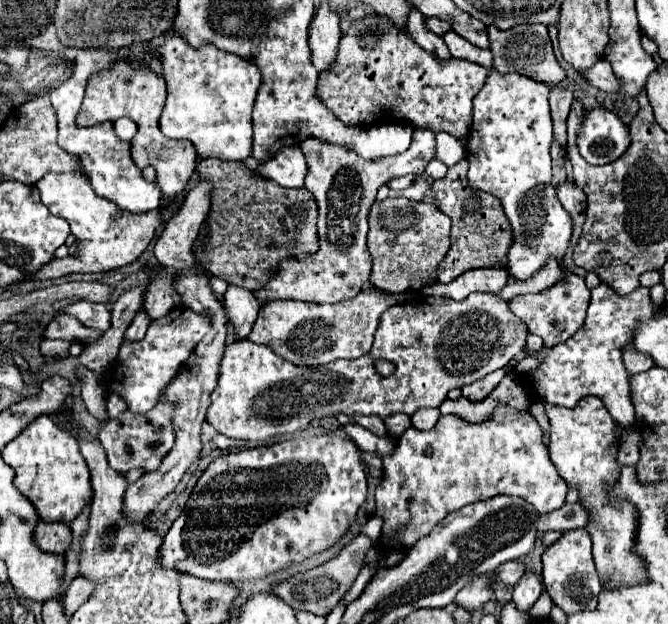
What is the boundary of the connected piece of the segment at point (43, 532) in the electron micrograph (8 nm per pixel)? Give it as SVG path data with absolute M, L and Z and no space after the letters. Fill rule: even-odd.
M36 524L34 542L42 552L64 554L72 544L72 532L68 524Z

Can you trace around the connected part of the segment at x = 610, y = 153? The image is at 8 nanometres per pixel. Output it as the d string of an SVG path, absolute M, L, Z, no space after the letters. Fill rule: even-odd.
M584 108L582 128L576 138L578 150L588 164L610 164L630 146L630 134L624 122L606 108Z

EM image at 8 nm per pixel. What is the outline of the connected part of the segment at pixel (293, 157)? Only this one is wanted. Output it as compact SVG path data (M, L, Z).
M298 144L286 146L280 152L276 152L276 156L272 156L270 160L260 162L256 172L278 182L284 188L302 188L304 176L308 172L306 156Z

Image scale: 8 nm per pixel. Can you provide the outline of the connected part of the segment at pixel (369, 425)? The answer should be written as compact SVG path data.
M350 414L352 424L360 424L362 428L370 430L376 436L386 436L386 426L380 416L360 416L360 414Z

